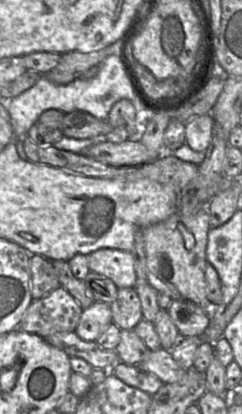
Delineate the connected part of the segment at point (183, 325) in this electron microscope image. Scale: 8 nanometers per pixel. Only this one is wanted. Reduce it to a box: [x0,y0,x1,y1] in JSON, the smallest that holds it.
[167,299,211,337]

